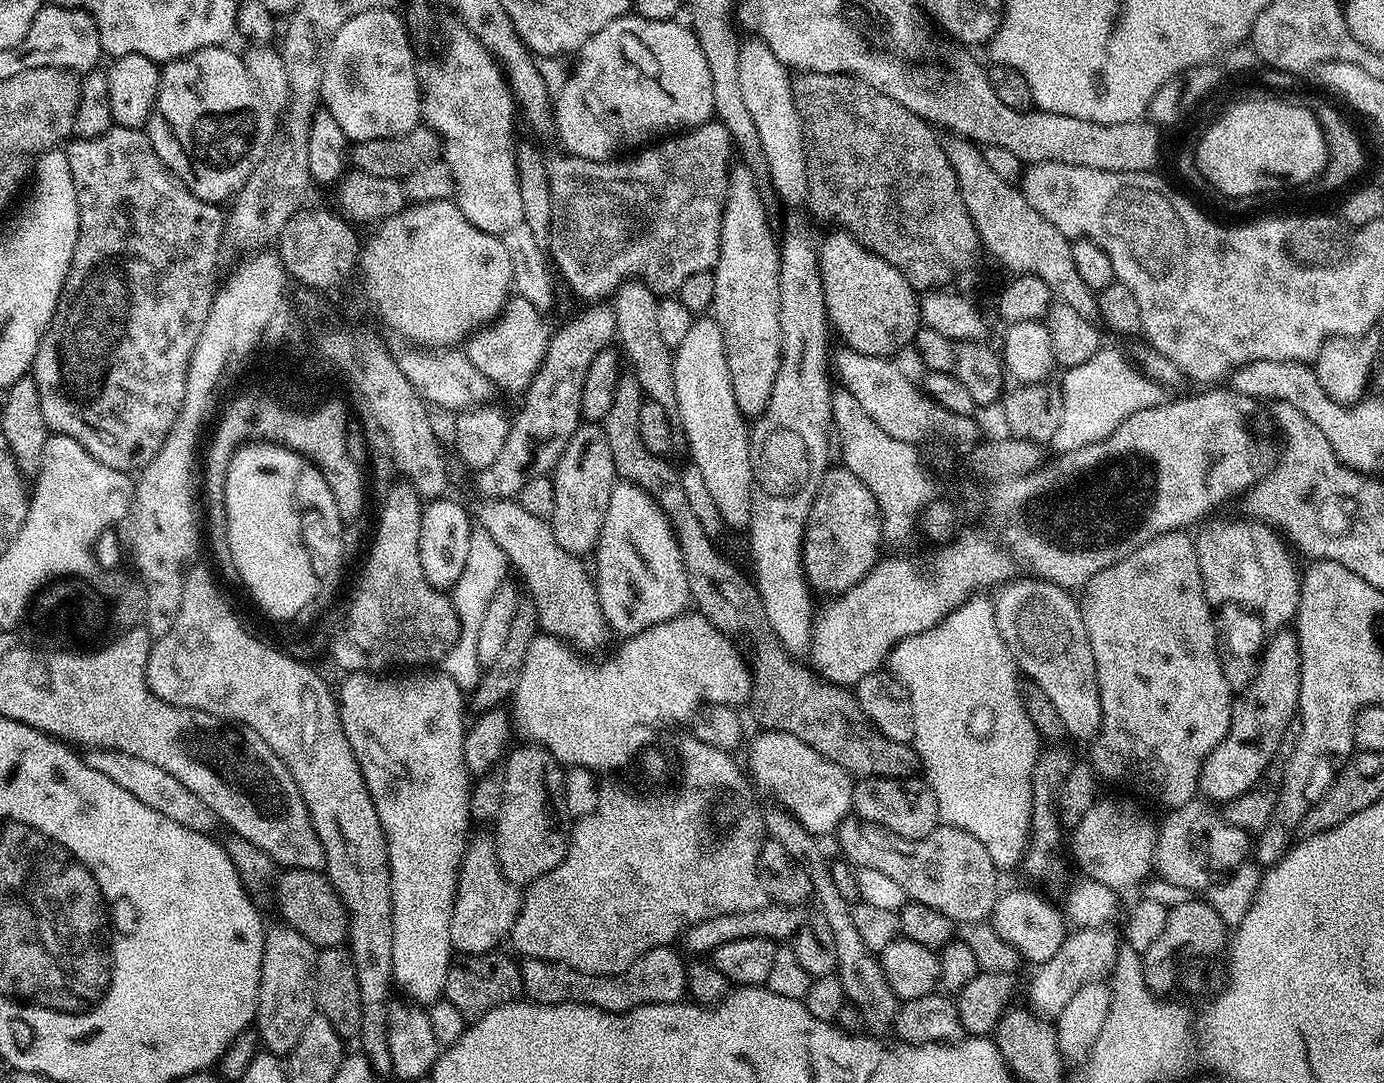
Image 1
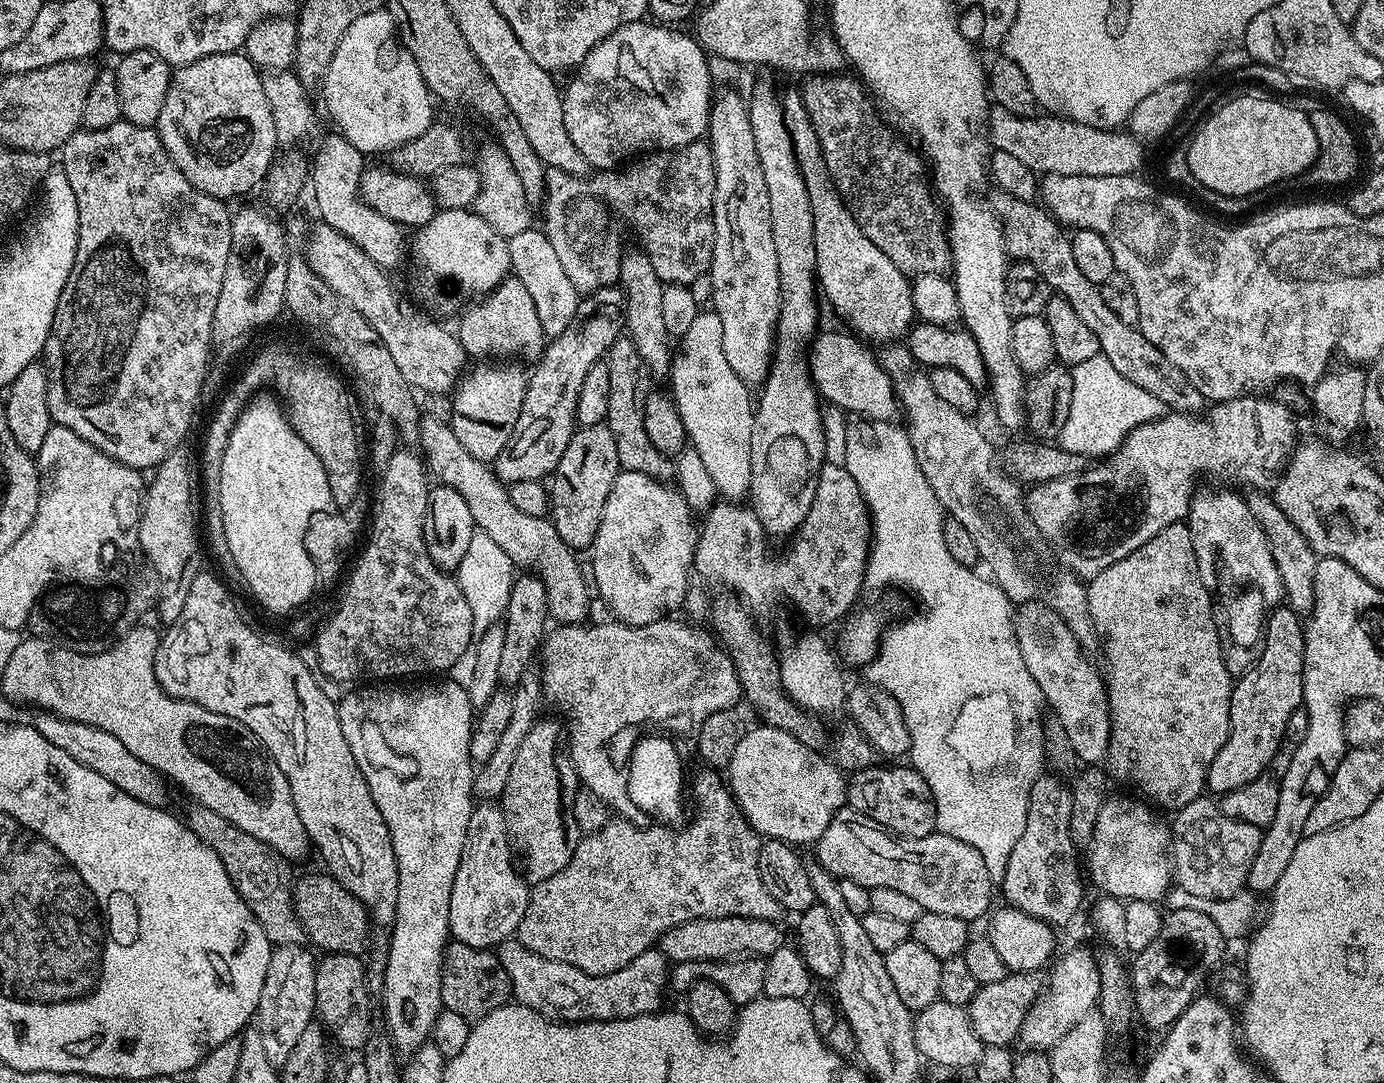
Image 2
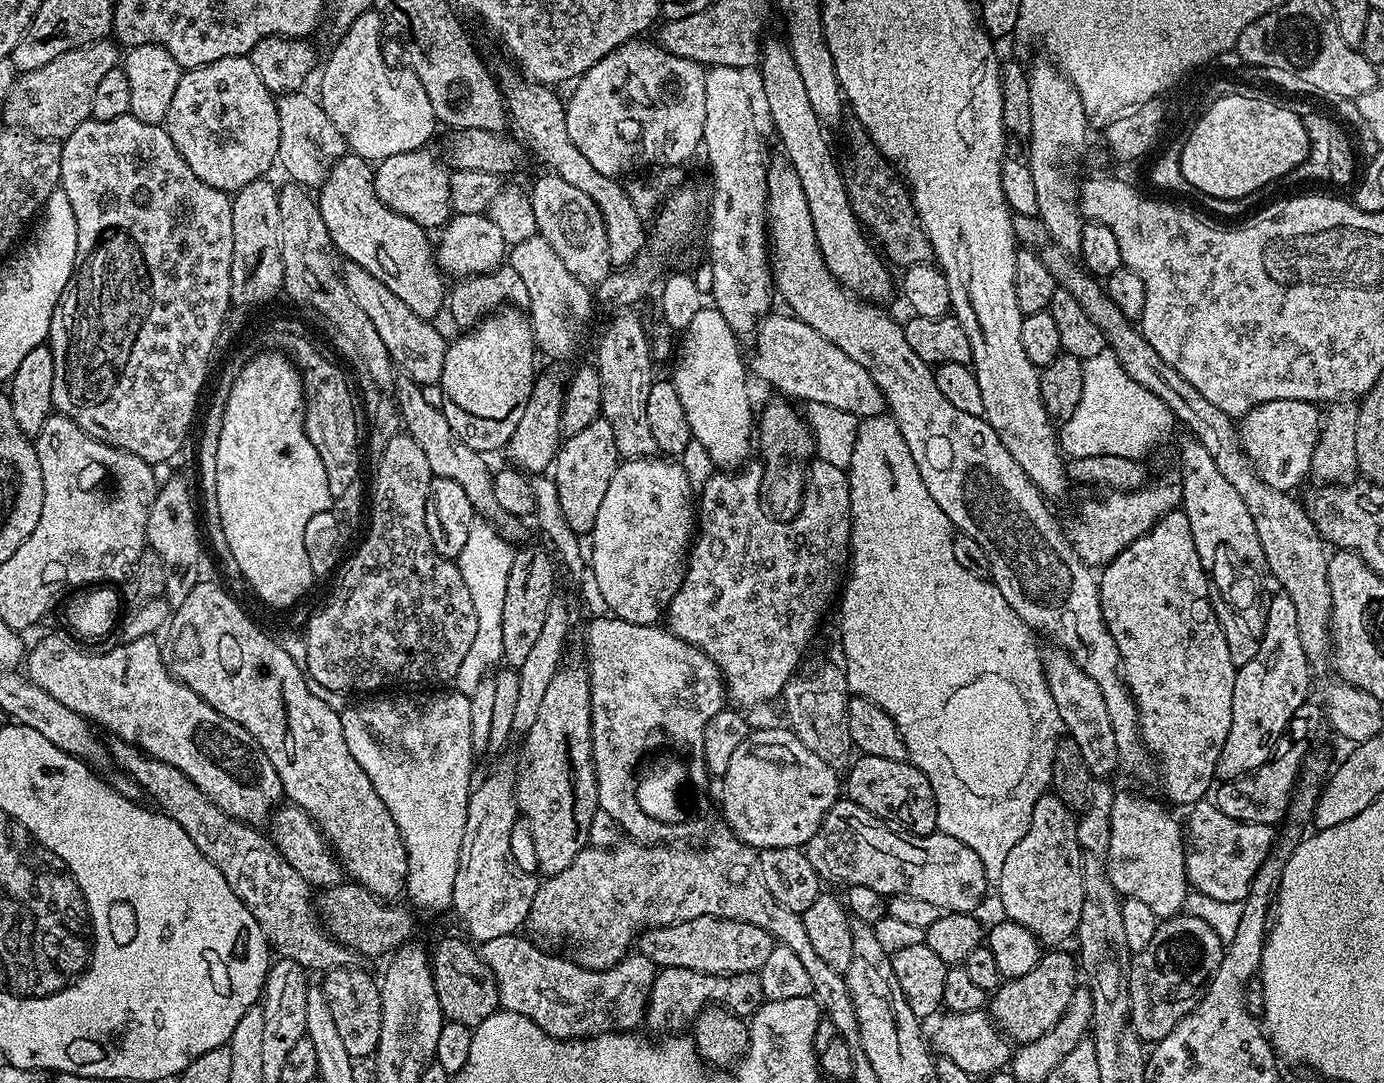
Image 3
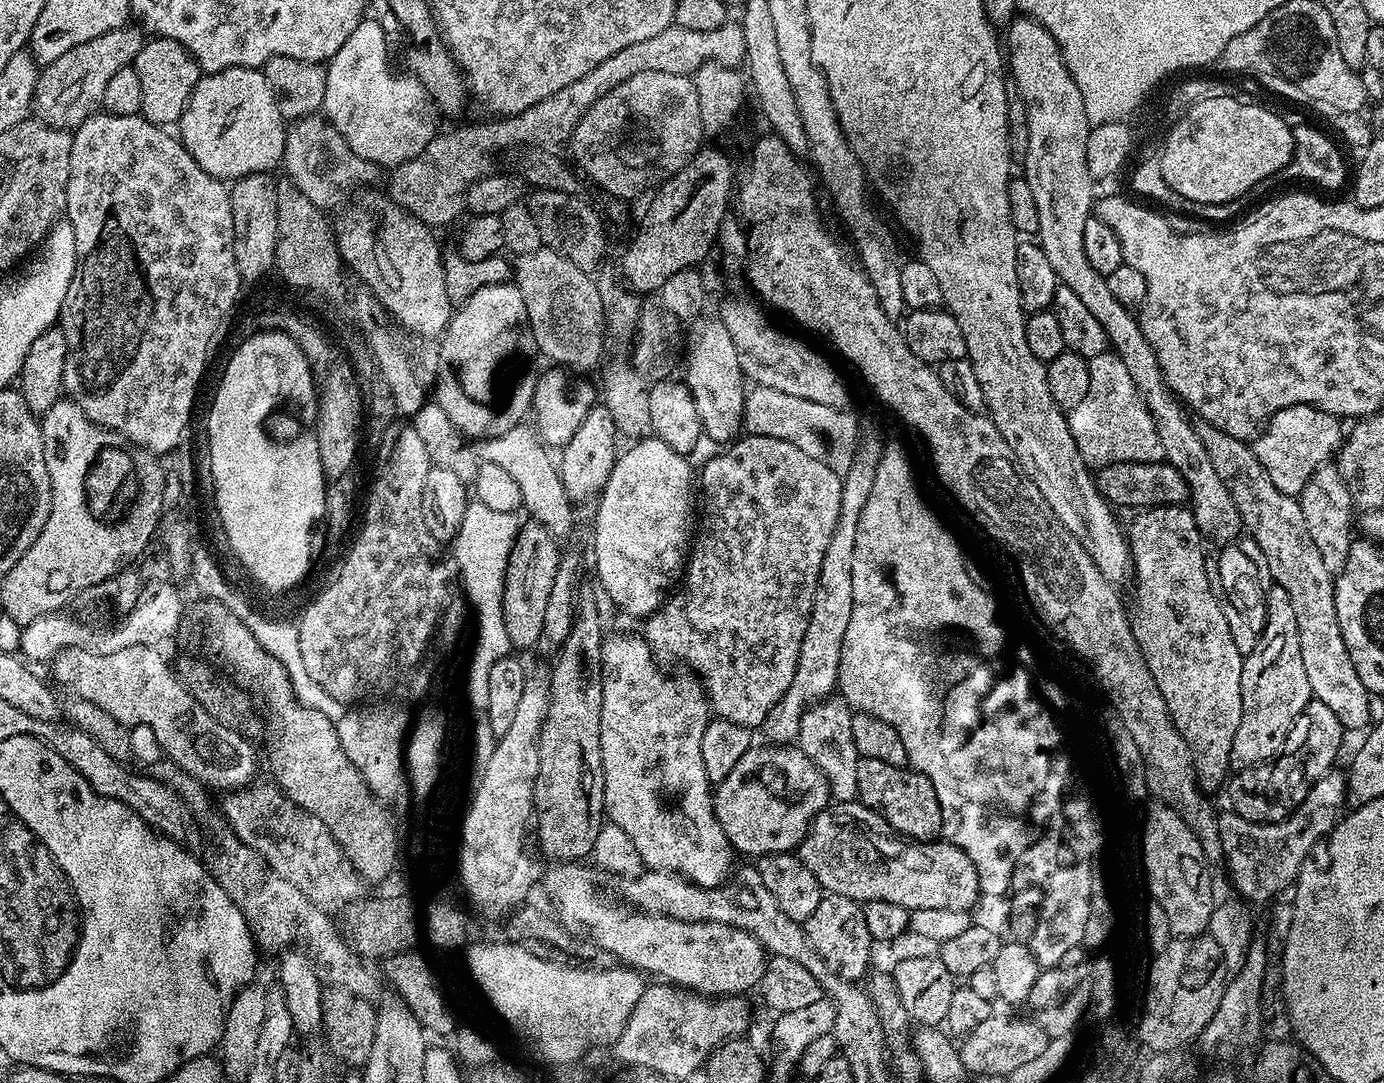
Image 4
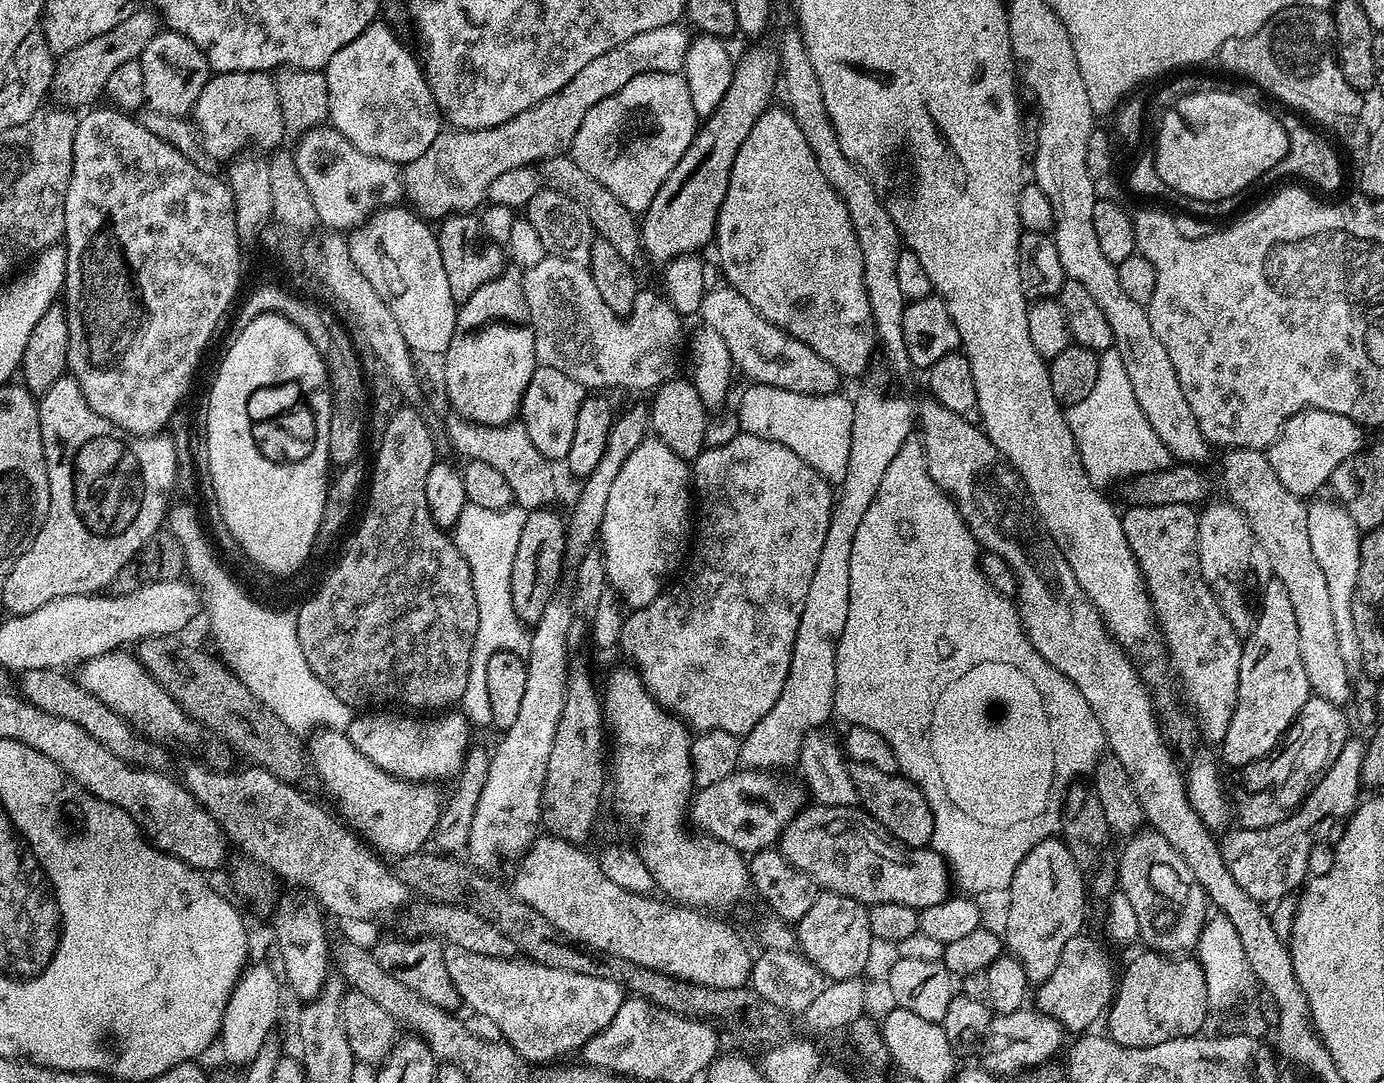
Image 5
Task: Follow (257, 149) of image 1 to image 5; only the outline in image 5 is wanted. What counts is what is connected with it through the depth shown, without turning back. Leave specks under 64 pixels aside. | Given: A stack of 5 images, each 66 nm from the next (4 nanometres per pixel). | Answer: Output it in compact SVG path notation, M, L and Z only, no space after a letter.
M217 72L209 75L190 116L201 146L217 162L231 161L247 149L244 148L247 144L261 144L267 150L279 149L280 139L286 136L276 82L266 72Z

